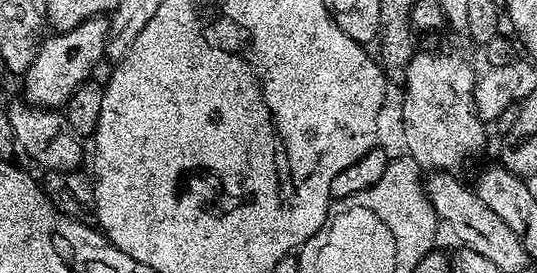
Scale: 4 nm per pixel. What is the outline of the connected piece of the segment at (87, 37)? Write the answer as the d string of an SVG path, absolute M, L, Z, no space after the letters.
M104 16L91 17L77 27L71 27L62 33L54 32L49 36L42 40L31 67L23 74L24 100L39 109L60 110L81 83L90 80L92 73L89 72L96 67L97 60L106 54L105 42L109 37L109 23Z

